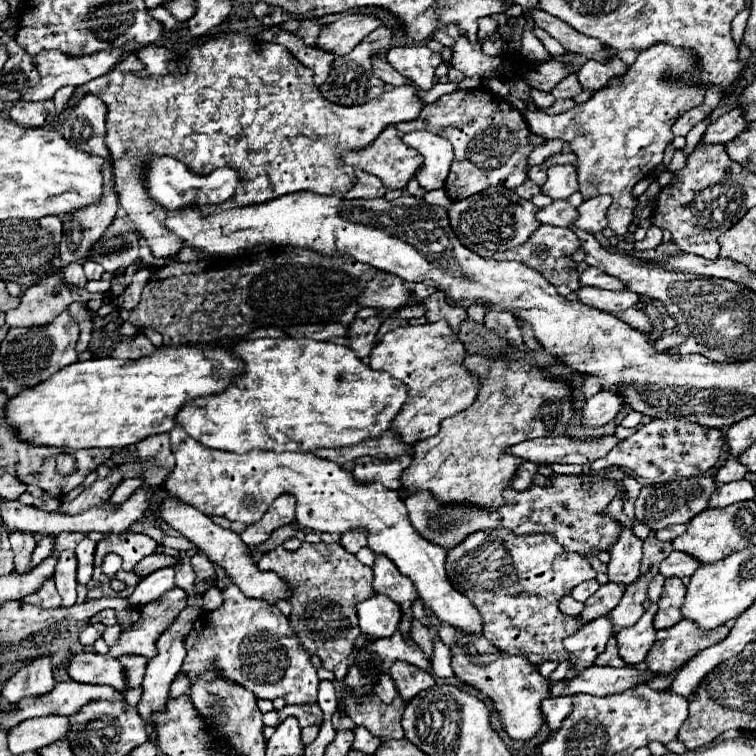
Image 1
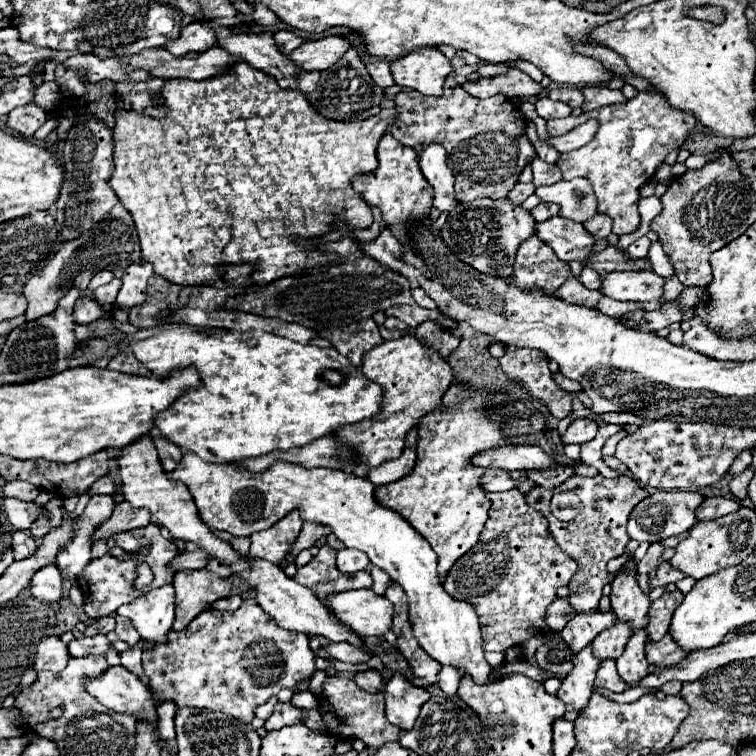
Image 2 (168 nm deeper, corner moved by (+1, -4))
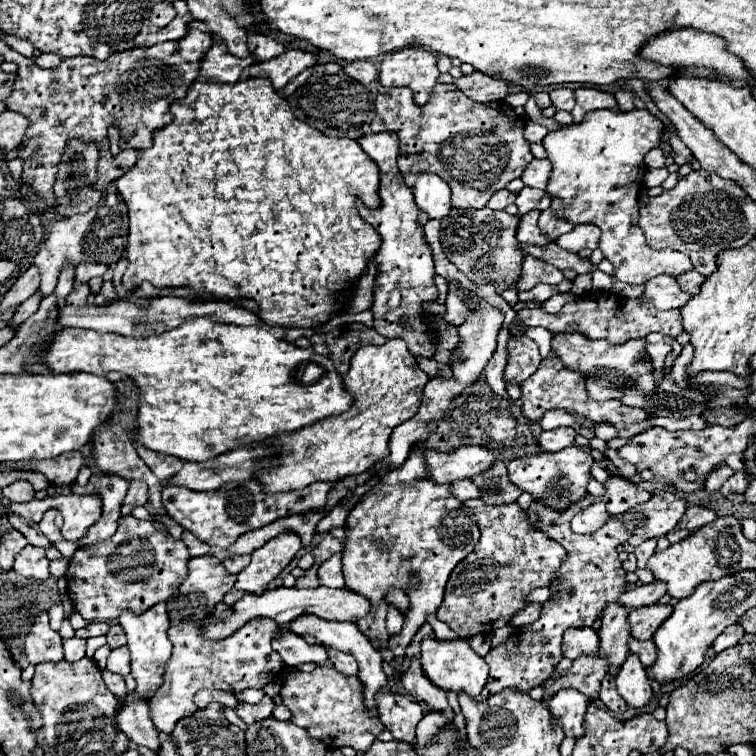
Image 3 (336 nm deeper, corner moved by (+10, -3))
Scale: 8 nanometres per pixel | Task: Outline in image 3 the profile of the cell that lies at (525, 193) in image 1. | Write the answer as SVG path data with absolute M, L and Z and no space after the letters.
M502 189L502 191L496 191L496 193L490 197L490 201L488 201L486 207L490 207L490 209L504 209L506 205L514 203L514 199L516 199L514 193L510 193L508 189Z

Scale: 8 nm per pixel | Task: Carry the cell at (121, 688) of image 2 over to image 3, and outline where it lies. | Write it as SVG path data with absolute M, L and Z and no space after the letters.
M130 695L130 697L132 697L132 701L128 705L124 705L116 715L120 721L120 729L136 745L144 745L144 747L152 749L154 753L158 753L160 741L158 741L158 731L150 719L148 703L136 699L134 695Z

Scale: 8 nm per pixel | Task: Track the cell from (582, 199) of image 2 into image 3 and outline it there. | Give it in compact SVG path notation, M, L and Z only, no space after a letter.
M552 199L552 207L548 211L544 211L540 215L540 221L538 221L540 231L544 231L544 235L548 235L552 241L556 241L560 235L564 235L564 233L568 233L568 231L574 229L572 223L566 223L564 219L560 219L560 217L554 215L554 211L560 207L560 203L562 203L560 199Z

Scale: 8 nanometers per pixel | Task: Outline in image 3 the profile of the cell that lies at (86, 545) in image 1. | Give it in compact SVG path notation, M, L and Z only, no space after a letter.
M94 471L90 481L86 486L80 486L78 483L71 485L71 492L83 495L84 493L98 493L104 507L102 507L102 517L98 523L94 523L84 539L80 539L80 545L92 545L96 541L108 539L114 535L118 519L120 519L120 505L122 499L128 491L128 481L116 475L108 475L102 471Z

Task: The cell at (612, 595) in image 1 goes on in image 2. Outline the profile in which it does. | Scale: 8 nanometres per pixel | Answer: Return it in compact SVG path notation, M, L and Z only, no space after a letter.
M613 610L609 612L587 612L587 614L579 614L575 618L571 618L567 622L567 626L561 630L563 640L571 646L573 652L579 652L581 648L585 648L589 642L593 642L593 638L615 624L615 616Z

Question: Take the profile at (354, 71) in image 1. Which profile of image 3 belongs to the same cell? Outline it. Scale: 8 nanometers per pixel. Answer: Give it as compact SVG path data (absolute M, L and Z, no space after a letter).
M336 63L314 65L310 81L286 97L286 101L300 121L322 131L324 135L358 139L364 133L370 133L370 123L374 117L374 95L368 87L350 79Z

